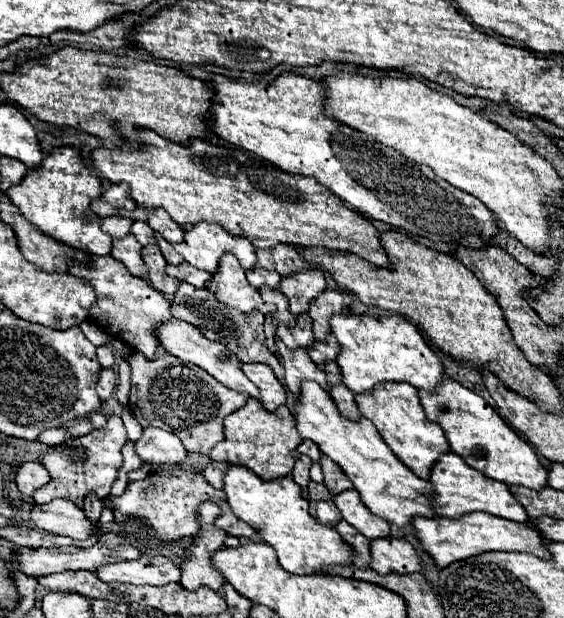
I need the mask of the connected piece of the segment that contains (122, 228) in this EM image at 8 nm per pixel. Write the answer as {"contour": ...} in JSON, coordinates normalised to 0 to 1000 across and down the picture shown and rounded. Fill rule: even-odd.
{"contour":[[[193,350],[193,353],[183,353],[179,356],[179,372],[200,385],[218,385],[229,379],[232,372],[232,356],[229,353],[218,353],[218,350]]]}

